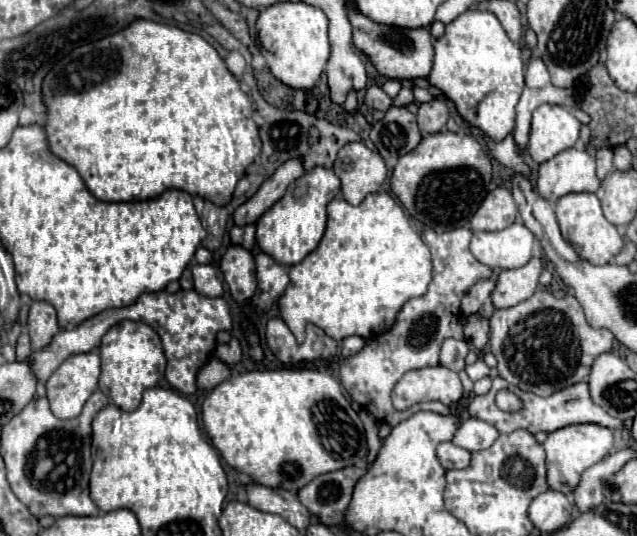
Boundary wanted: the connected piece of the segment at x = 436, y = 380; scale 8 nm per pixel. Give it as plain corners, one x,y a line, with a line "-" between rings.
445,366
409,370
393,390
393,406
407,410
417,402
437,400
451,406
463,398
463,386
457,372

